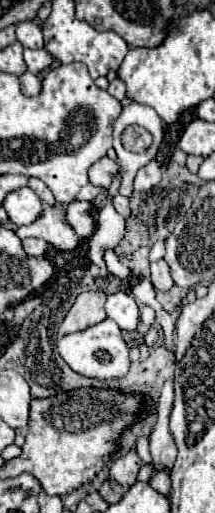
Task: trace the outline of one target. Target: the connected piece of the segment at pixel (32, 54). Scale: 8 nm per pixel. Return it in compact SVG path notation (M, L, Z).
M24 48L24 62L28 66L28 72L32 74L40 74L44 70L50 68L52 64L52 56L46 52L46 50L30 50L30 48Z

